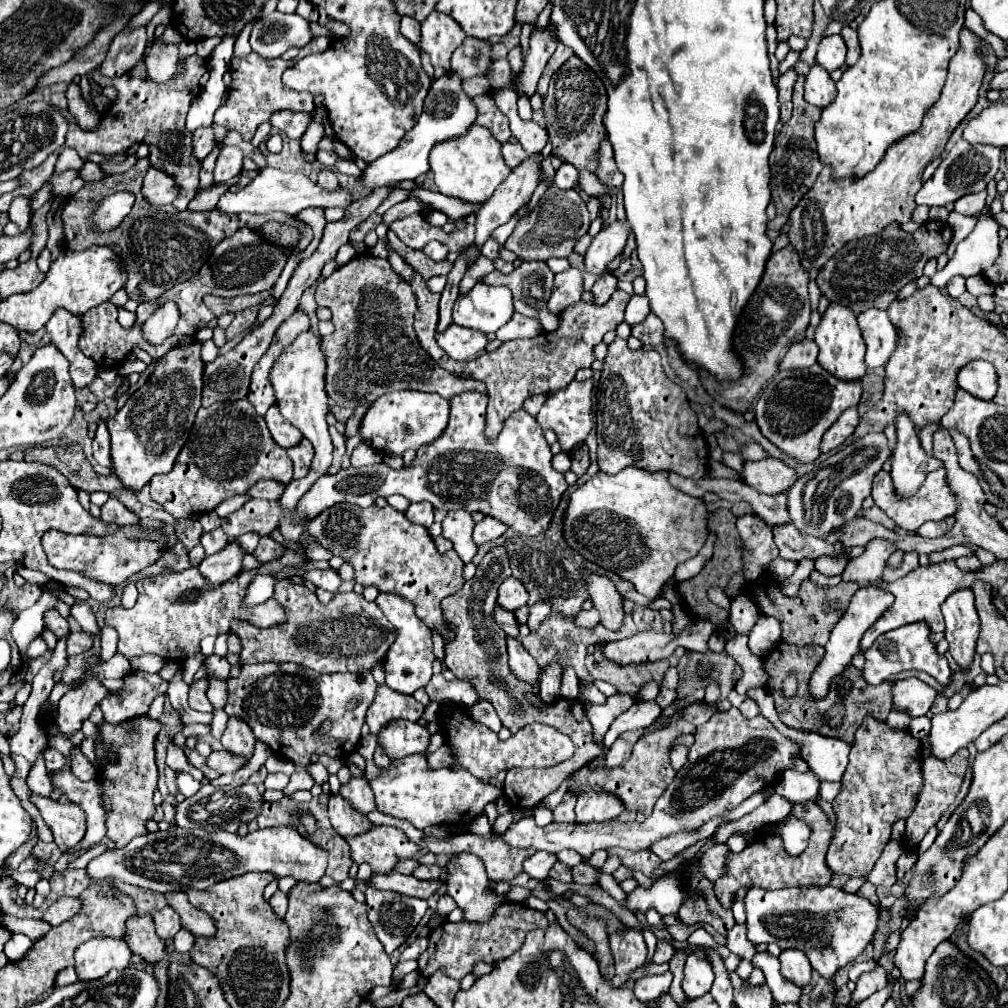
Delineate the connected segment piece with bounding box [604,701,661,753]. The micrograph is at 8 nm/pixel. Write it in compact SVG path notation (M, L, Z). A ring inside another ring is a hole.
M637 701L629 711L619 715L613 725L609 727L609 733L604 737L605 753L611 747L611 743L626 731L645 729L649 727L661 713L661 707L655 701Z

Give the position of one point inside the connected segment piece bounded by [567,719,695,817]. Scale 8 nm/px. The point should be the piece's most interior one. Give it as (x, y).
(638, 783)

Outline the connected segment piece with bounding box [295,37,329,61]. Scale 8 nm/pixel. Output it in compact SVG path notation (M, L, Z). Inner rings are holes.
M317 37L317 39L313 39L313 43L309 43L309 47L305 47L305 51L301 51L301 53L295 57L295 61L297 61L299 57L309 55L309 53L323 53L327 47L329 47L329 39L327 39L327 37Z

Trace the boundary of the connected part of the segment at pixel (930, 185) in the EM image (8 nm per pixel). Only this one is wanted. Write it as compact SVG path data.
M961 139L951 147L947 157L943 157L941 165L935 169L931 179L923 183L923 187L915 195L915 203L927 207L943 207L947 203L955 203L963 195L983 191L987 183L997 175L999 161L1001 161L1001 149L989 145L971 145Z

